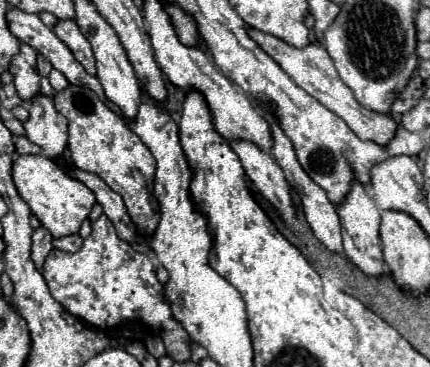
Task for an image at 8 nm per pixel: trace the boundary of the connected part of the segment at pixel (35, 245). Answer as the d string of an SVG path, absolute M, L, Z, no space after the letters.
M44 227L36 229L32 235L32 261L36 269L42 269L42 263L50 251L52 251L52 235Z

